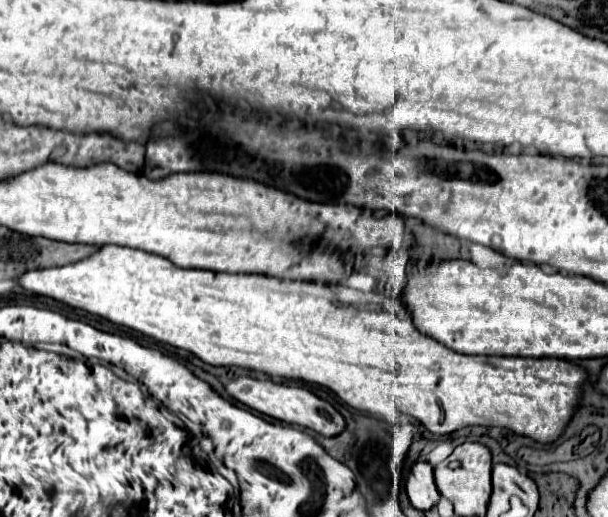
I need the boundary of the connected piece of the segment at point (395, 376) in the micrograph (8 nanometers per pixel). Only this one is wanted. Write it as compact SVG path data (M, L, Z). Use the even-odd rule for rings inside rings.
M102 245L96 253L62 267L34 269L16 277L16 285L136 329L160 343L186 349L208 365L236 365L272 377L314 381L332 389L358 411L380 413L380 399L390 399L400 413L412 415L428 431L444 435L468 425L508 427L520 435L550 443L560 437L578 403L584 369L554 357L496 357L452 351L414 329L406 307L380 293L362 293L344 285L280 279L262 273L216 273L182 269L160 255Z

